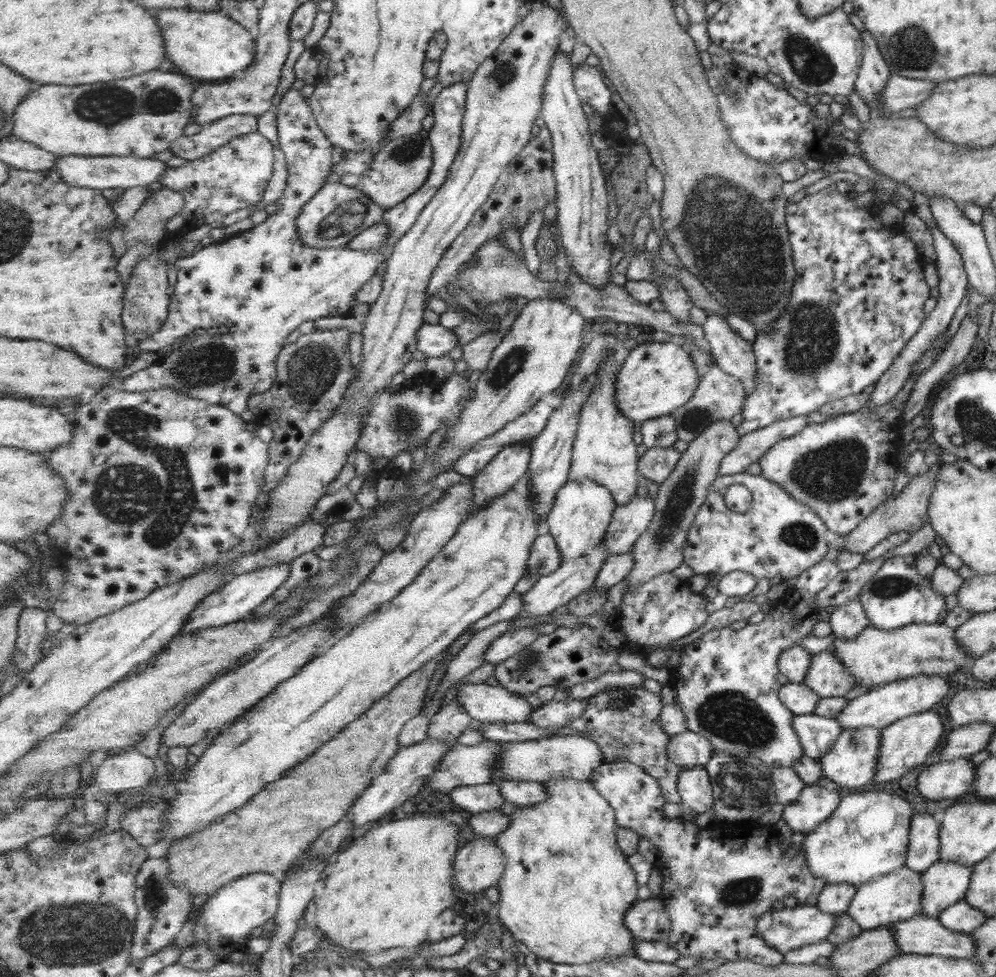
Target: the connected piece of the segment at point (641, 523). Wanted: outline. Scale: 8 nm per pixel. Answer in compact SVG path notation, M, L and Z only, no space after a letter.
M636 496L631 502L615 509L606 542L610 556L631 552L635 543L649 529L658 514L658 504L653 498Z

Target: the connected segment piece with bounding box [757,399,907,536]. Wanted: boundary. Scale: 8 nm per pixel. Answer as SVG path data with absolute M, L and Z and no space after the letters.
M907 399L894 406L893 402L889 401L871 409L862 407L853 413L829 417L823 422L807 423L799 432L783 437L783 440L775 442L763 452L763 456L757 460L761 467L761 477L777 484L796 502L814 510L829 531L847 536L892 494L896 468L887 464L887 459L888 454L895 454L901 445L899 433L903 422L899 422L899 418L905 408L905 402Z

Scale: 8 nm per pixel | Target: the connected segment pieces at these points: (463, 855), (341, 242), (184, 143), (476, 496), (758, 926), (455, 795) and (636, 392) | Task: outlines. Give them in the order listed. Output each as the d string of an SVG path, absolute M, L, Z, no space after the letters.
M474 835L455 856L455 884L466 894L497 886L507 870L507 855L495 837Z
M328 182L319 190L310 202L307 202L303 212L297 218L297 227L303 243L309 247L333 249L349 245L361 231L381 223L389 207L381 206L373 201L360 187L351 187Z
M232 114L203 126L196 134L183 135L183 138L172 143L171 153L181 159L193 161L217 151L237 136L251 132L257 132L255 114Z
M533 442L501 450L489 465L473 478L470 516L487 509L498 497L513 491L529 474Z
M797 905L793 908L784 907L781 910L770 909L763 912L755 922L755 933L763 938L767 946L785 954L788 950L824 940L835 926L837 916L837 913L826 913L815 905Z
M499 783L458 786L449 793L449 797L455 806L467 809L472 814L497 811L503 804L507 804Z
M673 339L639 345L630 349L617 378L619 411L639 424L672 414L691 400L691 394L700 381L687 347L675 343Z

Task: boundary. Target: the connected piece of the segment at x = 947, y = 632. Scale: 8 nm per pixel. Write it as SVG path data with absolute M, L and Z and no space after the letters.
M911 624L903 629L896 630L878 630L874 627L866 627L856 638L851 641L840 640L836 638L833 646L829 648L833 651L841 663L845 665L845 669L855 677L855 684L867 686L867 690L871 690L879 685L891 682L894 680L915 677L917 675L937 675L945 677L956 670L959 670L963 664L973 661L975 658L971 657L954 636L954 629L947 628L944 624Z

